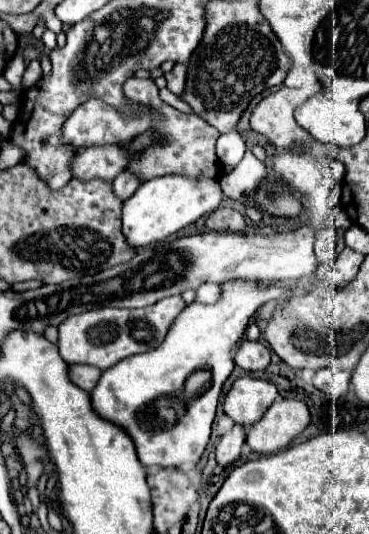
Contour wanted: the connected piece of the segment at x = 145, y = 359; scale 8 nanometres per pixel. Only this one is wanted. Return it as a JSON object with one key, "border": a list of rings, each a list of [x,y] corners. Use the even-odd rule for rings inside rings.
{"border":[[[233,279],[233,281],[221,283],[221,287],[223,289],[221,289],[221,297],[217,303],[213,303],[213,305],[201,305],[201,303],[187,305],[183,309],[183,313],[177,317],[177,321],[173,323],[173,327],[169,329],[165,341],[157,349],[127,357],[121,363],[109,367],[107,371],[103,371],[97,387],[91,391],[93,409],[101,417],[113,421],[115,425],[123,427],[129,433],[129,437],[133,439],[133,443],[137,447],[139,461],[145,467],[157,465],[157,467],[187,469],[187,467],[183,467],[185,463],[193,463],[193,467],[199,463],[199,459],[209,443],[209,437],[211,437],[211,425],[213,425],[215,413],[217,413],[217,401],[219,401],[221,387],[235,367],[233,353],[231,353],[235,343],[243,337],[243,331],[245,331],[249,319],[263,303],[283,297],[283,289],[277,283],[263,285],[263,283],[253,281],[253,279]],[[197,369],[211,371],[211,377],[213,377],[211,387],[203,395],[193,397],[189,403],[183,403],[179,397],[179,391],[183,389],[185,379]]]}

